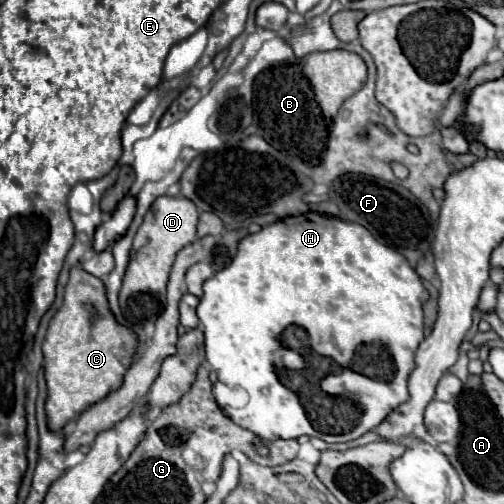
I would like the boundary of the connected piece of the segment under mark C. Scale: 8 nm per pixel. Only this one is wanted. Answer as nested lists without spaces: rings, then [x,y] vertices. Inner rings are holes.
[[[81,266],[71,268],[71,276],[65,286],[65,302],[51,318],[43,340],[47,380],[45,414],[49,430],[59,432],[91,404],[97,404],[109,392],[117,390],[123,384],[127,368],[135,360],[137,344],[137,334],[131,328],[117,324],[113,312],[109,310],[103,282],[85,272]]]

